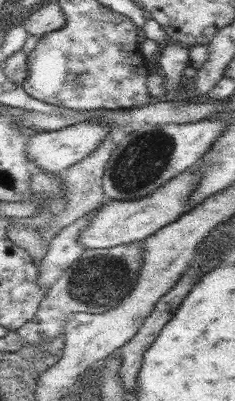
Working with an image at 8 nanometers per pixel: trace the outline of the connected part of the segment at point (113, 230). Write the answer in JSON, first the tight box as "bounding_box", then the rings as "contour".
{"bounding_box":[78,162,202,251],"contour":[[[202,162],[194,164],[183,174],[177,175],[168,183],[160,186],[147,198],[131,202],[108,200],[94,213],[89,226],[81,231],[78,243],[87,251],[90,248],[111,248],[117,245],[144,241],[149,235],[159,231],[159,228],[176,221],[181,215],[192,209],[188,205],[189,194],[198,186]]]}

